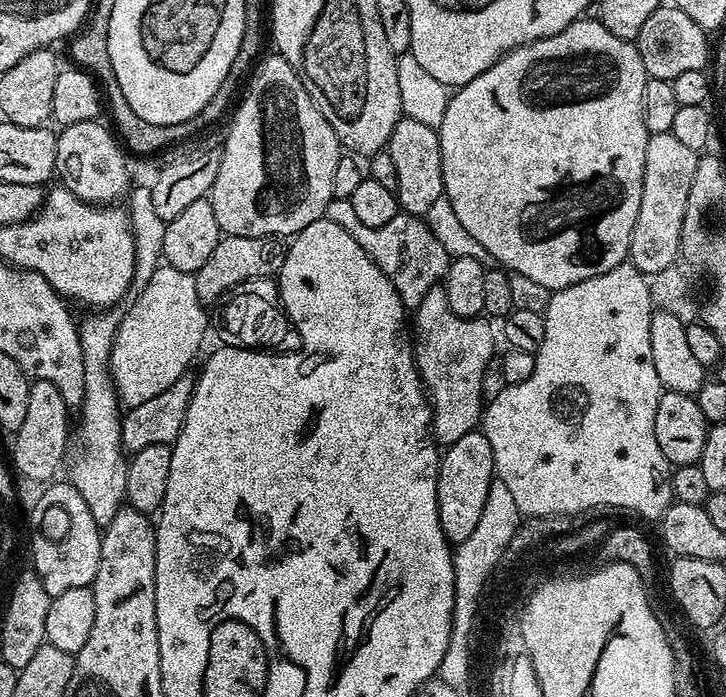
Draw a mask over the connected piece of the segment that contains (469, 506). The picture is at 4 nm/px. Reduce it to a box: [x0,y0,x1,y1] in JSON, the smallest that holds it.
[436,431,495,546]

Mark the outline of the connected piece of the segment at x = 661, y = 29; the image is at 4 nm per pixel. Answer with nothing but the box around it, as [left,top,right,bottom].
[634,4,710,81]

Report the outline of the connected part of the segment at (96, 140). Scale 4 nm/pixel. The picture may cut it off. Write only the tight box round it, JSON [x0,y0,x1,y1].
[55,119,129,206]

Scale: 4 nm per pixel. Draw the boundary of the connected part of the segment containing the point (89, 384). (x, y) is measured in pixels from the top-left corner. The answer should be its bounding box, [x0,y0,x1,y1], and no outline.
[66,310,128,526]

